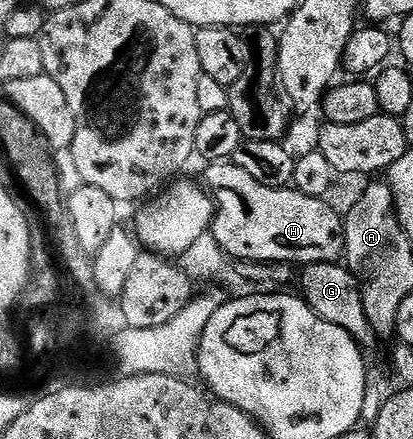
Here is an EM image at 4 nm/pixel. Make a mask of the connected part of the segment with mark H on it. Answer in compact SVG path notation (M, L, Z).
M213 161L205 171L204 190L213 201L212 235L233 261L246 263L336 263L345 254L345 224L342 216L325 199L307 197L289 187L259 185L251 173L231 161Z

